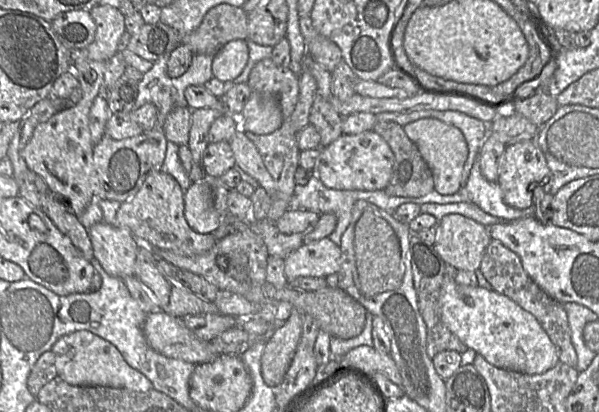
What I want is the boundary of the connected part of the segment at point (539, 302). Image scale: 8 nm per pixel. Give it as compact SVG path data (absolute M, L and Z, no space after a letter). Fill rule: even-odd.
M492 240L484 253L479 270L491 284L492 290L507 296L537 319L553 343L559 361L576 367L577 354L571 341L571 330L563 304L551 298L529 277L519 256L500 241Z

